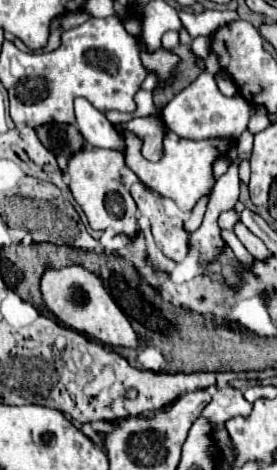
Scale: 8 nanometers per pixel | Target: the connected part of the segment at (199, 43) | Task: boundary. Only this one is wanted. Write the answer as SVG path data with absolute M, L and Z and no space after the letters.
M205 36L193 38L193 42L191 42L191 52L193 52L195 56L199 56L199 58L207 58L207 54L209 54L207 42L209 42L209 40L207 40Z

